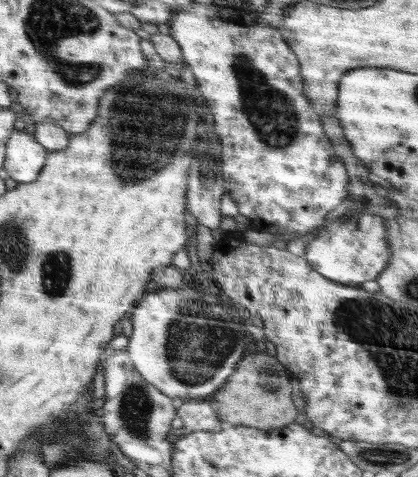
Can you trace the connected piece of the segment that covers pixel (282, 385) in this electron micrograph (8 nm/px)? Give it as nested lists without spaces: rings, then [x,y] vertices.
[[[244,354],[237,366],[230,378],[209,398],[218,418],[227,426],[242,425],[263,431],[294,423],[298,411],[292,400],[293,376],[276,356]]]

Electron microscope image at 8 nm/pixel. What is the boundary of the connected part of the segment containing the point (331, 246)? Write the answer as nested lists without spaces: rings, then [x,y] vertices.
[[[339,211],[327,218],[323,226],[308,236],[309,242],[304,258],[316,272],[340,284],[362,284],[378,279],[382,269],[392,260],[392,250],[388,246],[384,228],[386,220],[382,218],[384,216],[368,212],[353,213],[344,217]]]

